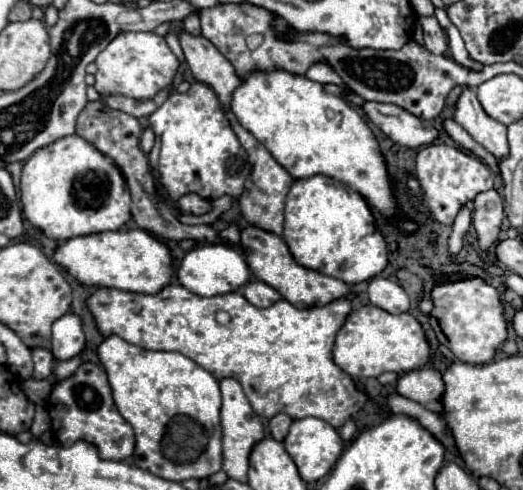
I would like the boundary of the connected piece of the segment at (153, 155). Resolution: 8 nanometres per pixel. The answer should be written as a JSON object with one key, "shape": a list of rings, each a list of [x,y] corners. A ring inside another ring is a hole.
{"shape":[[[191,83],[187,93],[171,93],[169,99],[149,115],[149,127],[155,133],[155,147],[149,153],[149,165],[153,177],[165,187],[167,195],[177,201],[187,193],[197,193],[203,199],[219,199],[223,195],[239,197],[245,189],[245,179],[251,173],[247,153],[241,147],[235,131],[231,129],[225,113],[219,107],[215,91],[205,83]]]}

